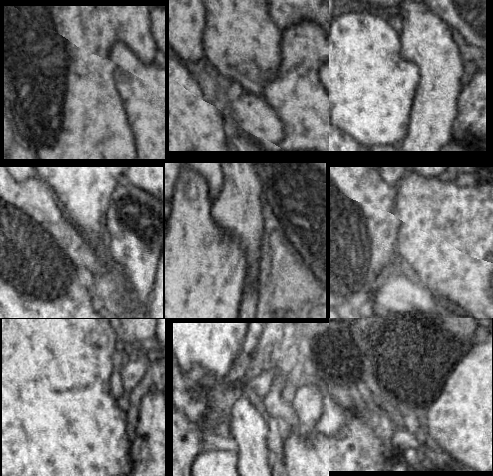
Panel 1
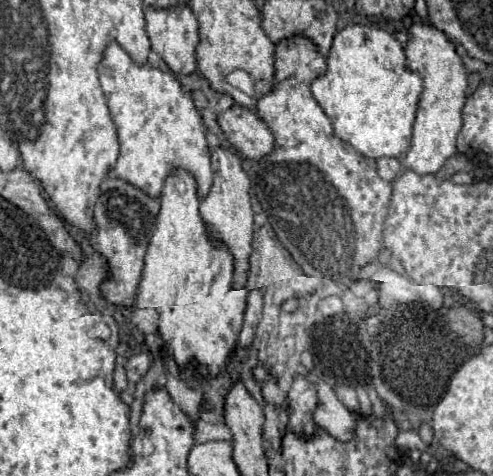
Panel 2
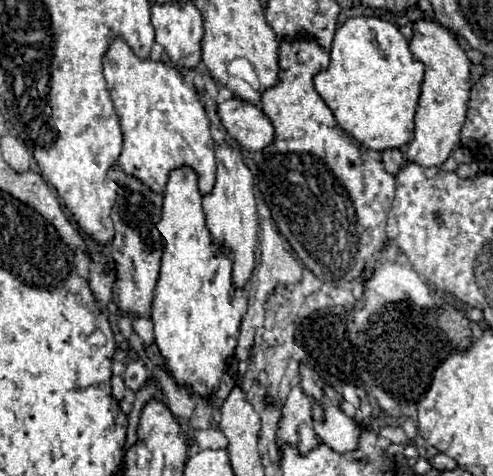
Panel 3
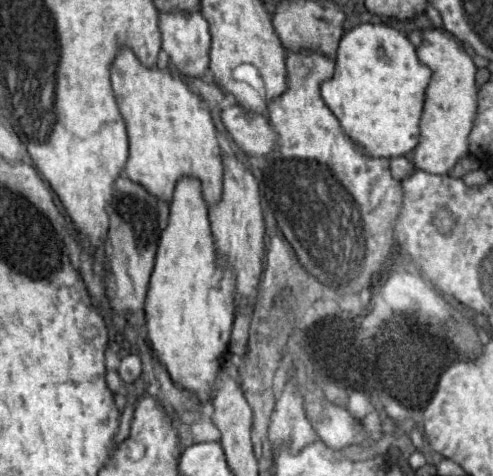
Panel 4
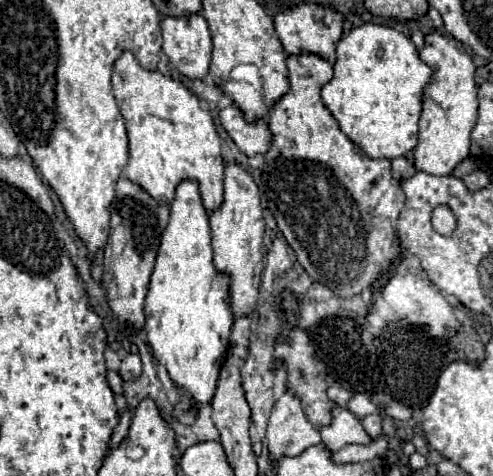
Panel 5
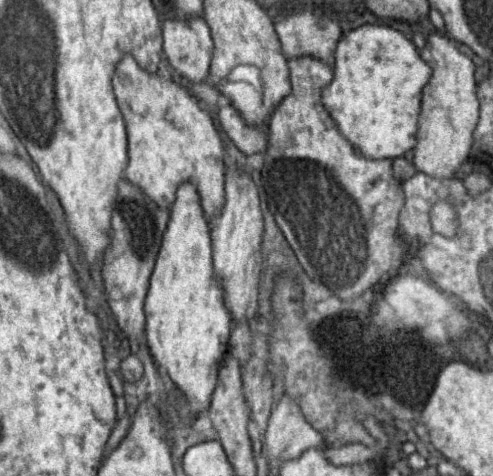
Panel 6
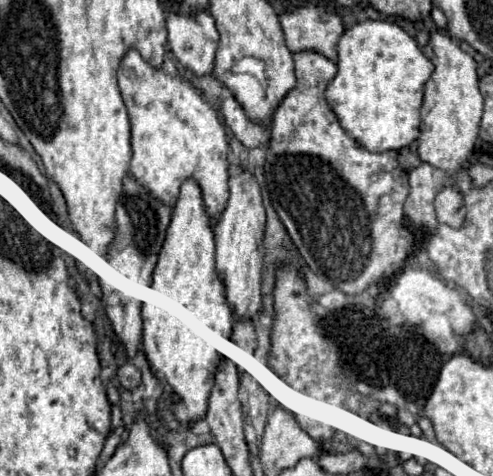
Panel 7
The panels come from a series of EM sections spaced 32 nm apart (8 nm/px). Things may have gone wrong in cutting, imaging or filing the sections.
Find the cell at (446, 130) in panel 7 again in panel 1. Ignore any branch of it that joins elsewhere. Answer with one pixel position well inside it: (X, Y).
(426, 39)

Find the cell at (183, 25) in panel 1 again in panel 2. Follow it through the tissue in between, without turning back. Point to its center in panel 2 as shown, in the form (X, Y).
(175, 34)

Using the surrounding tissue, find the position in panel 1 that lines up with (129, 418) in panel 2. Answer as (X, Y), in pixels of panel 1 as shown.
(126, 424)

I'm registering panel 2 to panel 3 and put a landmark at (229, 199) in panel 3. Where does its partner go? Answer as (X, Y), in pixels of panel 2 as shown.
(226, 207)

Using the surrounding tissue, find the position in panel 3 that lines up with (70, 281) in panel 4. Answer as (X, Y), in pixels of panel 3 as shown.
(76, 287)

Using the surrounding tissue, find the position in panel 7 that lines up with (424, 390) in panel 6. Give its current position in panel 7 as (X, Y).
(427, 384)

